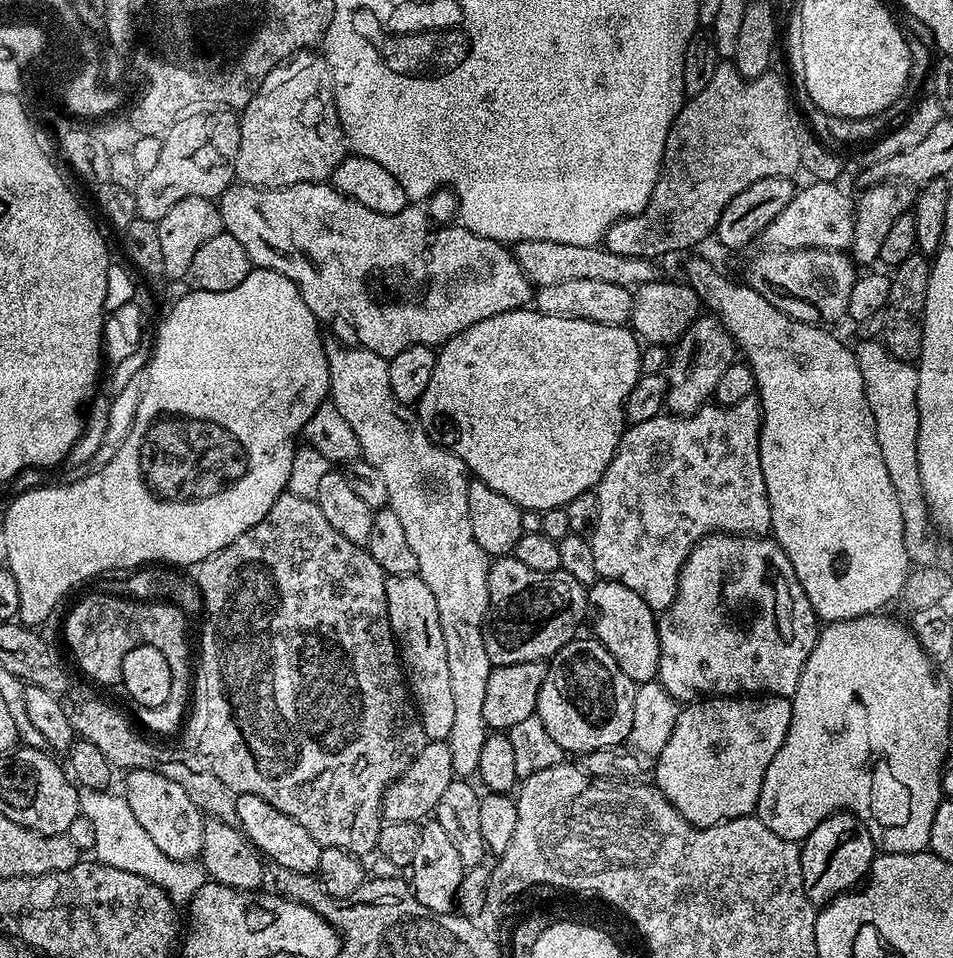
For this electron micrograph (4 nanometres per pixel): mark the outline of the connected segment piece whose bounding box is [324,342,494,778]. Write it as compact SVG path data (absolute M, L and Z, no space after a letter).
M339 342L335 343L334 346L334 348L328 346L324 349L324 353L328 359L330 402L338 410L338 414L342 414L342 418L346 418L346 422L350 422L350 430L354 430L354 435L358 438L360 455L363 460L369 463L370 466L374 466L374 468L382 474L389 495L387 507L392 508L394 514L398 514L398 518L402 521L406 538L410 541L410 546L414 549L414 558L418 558L418 575L422 578L422 582L426 582L426 586L430 586L430 594L434 594L434 602L438 606L438 622L442 622L442 638L446 638L446 659L450 666L450 687L452 697L454 697L454 723L452 723L450 734L446 737L446 741L449 746L455 775L460 778L472 778L478 773L478 757L482 754L482 742L486 742L490 731L488 723L484 721L482 706L486 704L486 686L488 685L488 679L490 678L494 665L490 654L486 654L486 642L484 641L484 622L488 619L488 566L490 557L484 553L482 546L478 546L478 542L474 542L474 529L470 526L470 506L468 505L468 481L470 479L470 473L468 469L465 468L464 463L462 463L455 454L430 439L426 434L426 430L420 424L419 415L417 415L409 405L398 402L398 398L394 398L394 394L390 390L388 360L385 359L385 357L374 354L363 346L345 346Z

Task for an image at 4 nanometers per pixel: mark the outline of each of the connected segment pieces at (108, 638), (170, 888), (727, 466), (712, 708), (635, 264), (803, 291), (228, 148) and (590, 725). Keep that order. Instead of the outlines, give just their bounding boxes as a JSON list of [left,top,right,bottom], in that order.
[[64,594,194,705],[80,788,206,905],[590,394,772,612],[655,694,792,828],[514,240,661,290],[746,248,858,326],[136,110,240,221],[535,638,637,754]]

